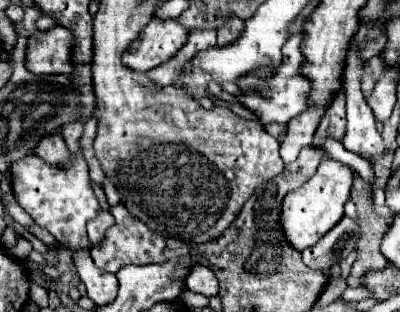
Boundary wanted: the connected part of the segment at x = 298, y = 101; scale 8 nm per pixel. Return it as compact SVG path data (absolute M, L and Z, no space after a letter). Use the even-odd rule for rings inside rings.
M297 34L297 36L291 36L283 44L283 66L279 66L279 70L273 70L273 74L269 78L267 94L259 94L255 90L249 90L249 92L243 92L243 94L235 96L247 110L251 110L259 118L259 122L263 126L269 126L269 124L287 124L291 118L295 118L303 110L307 110L311 82L299 74L299 68L303 66L303 54L299 50L301 42L303 42L303 36Z

